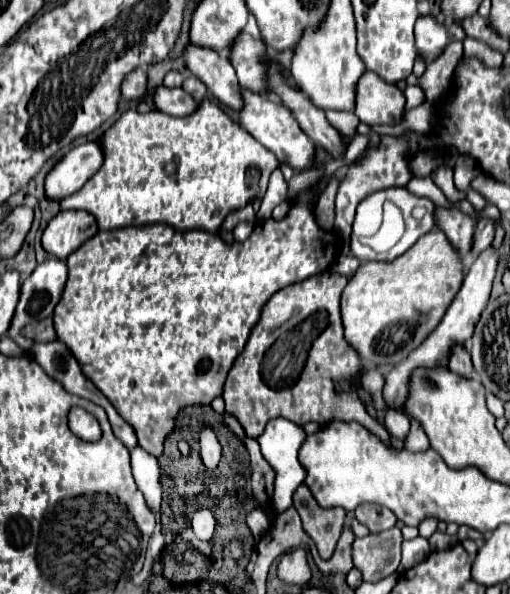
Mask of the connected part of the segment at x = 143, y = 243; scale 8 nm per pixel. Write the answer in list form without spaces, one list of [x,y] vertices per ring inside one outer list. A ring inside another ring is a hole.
[[[303,191],[297,197],[295,205],[291,207],[291,211],[285,219],[281,219],[281,221],[267,219],[267,221],[259,223],[245,243],[225,245],[223,239],[213,233],[177,231],[169,225],[145,225],[145,227],[99,231],[95,237],[85,241],[85,245],[81,245],[75,253],[69,255],[69,259],[67,259],[69,277],[67,277],[65,289],[61,293],[61,301],[57,303],[57,307],[53,311],[53,327],[55,327],[57,339],[61,339],[61,343],[67,345],[67,349],[73,353],[73,357],[77,357],[77,363],[81,365],[83,375],[93,381],[93,385],[111,401],[111,405],[119,411],[119,415],[135,429],[135,435],[139,439],[139,447],[145,449],[147,453],[151,453],[153,457],[161,457],[163,443],[175,431],[175,419],[183,407],[197,405],[197,403],[211,403],[215,397],[221,395],[225,377],[227,377],[235,357],[243,351],[247,337],[249,337],[253,325],[257,323],[261,307],[267,303],[267,299],[275,291],[283,289],[285,285],[303,281],[305,277],[311,277],[311,275],[325,271],[335,261],[335,257],[339,253],[339,239],[333,233],[325,233],[319,229],[319,225],[315,223],[311,201],[313,201],[313,195],[309,191]]]

